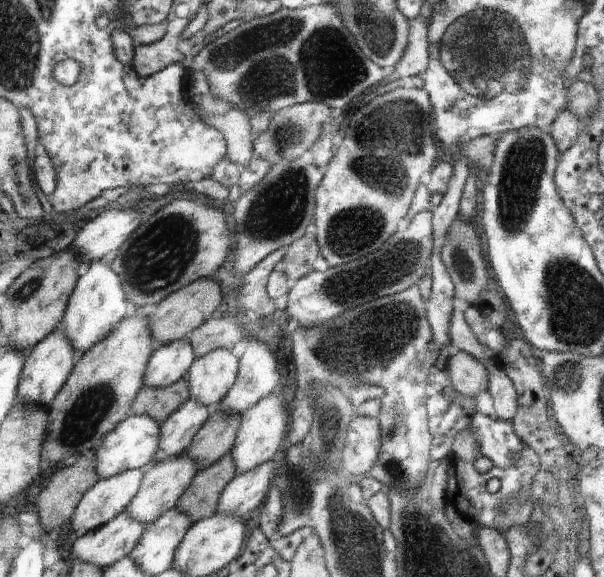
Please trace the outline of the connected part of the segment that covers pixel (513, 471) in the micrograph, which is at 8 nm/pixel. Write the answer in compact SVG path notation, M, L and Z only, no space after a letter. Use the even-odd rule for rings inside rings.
M470 428L458 432L452 440L451 452L447 455L449 461L447 472L447 488L445 491L446 506L454 506L462 516L479 528L496 528L498 532L520 526L521 522L531 521L532 496L530 496L532 484L540 471L539 454L527 445L522 446L519 460L510 468L497 468L480 474L474 468L476 454L476 438L472 436ZM497 478L501 482L500 489L494 494L487 490L487 482Z

